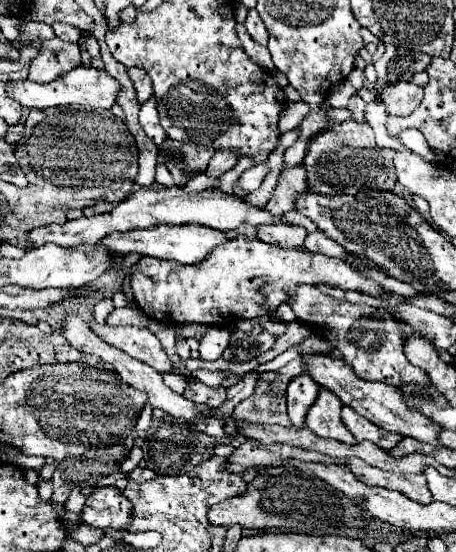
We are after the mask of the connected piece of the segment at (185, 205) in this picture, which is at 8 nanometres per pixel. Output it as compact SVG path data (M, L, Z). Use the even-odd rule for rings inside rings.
M171 187L171 189L139 189L133 195L129 195L125 201L121 201L113 211L103 213L103 215L93 215L93 217L81 217L75 221L67 221L65 225L45 225L39 229L33 229L29 233L31 241L35 247L41 247L49 241L61 245L61 247L75 247L79 243L99 243L109 233L115 231L131 231L131 229L149 229L161 223L171 223L171 225L181 225L181 223L199 223L207 225L219 231L231 231L237 229L241 223L249 225L271 225L283 221L283 217L271 217L267 211L261 207L251 207L237 195L227 195L215 189L209 191L199 191L199 193L189 193L183 191L181 187Z

